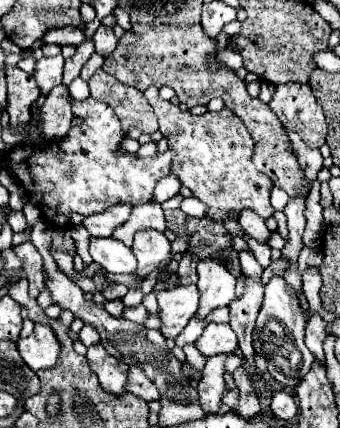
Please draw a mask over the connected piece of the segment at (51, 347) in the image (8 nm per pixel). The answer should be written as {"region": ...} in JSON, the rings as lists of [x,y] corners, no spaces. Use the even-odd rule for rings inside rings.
{"region":[[[40,323],[34,325],[34,331],[26,339],[18,339],[16,347],[32,371],[52,369],[60,355],[60,345],[54,337],[54,331],[48,325]]]}

